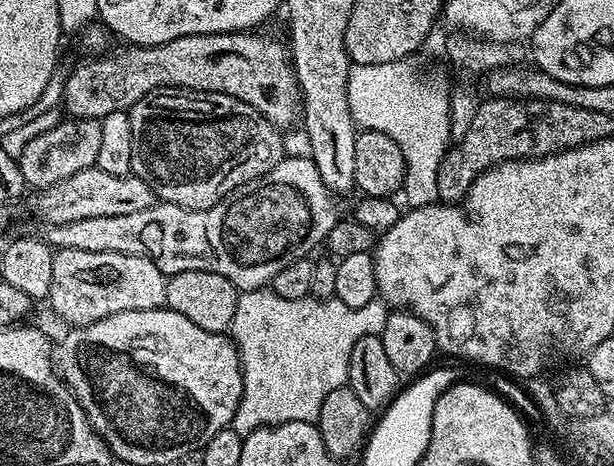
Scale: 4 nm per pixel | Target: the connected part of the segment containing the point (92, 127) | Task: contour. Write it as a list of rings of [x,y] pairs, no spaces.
[[[77,117],[59,121],[52,129],[31,137],[17,153],[19,170],[23,176],[24,186],[38,191],[45,187],[53,187],[53,183],[61,183],[61,179],[69,179],[69,175],[77,175],[77,171],[85,171],[94,166],[97,151],[101,148],[101,127],[99,121]]]

